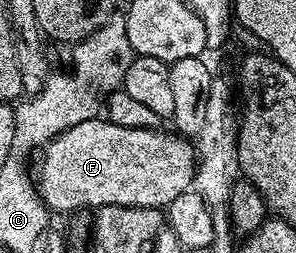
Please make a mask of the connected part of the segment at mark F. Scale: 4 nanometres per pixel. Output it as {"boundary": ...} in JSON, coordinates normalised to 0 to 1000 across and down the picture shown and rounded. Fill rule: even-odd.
{"boundary":[[[338,458],[280,486],[253,486],[253,502],[213,518],[182,557],[149,577],[135,609],[139,688],[122,688],[118,727],[152,822],[193,846],[240,842],[284,810],[304,810],[304,830],[314,834],[338,826],[345,810],[426,810],[459,826],[568,818],[578,787],[618,771],[618,755],[632,755],[655,727],[666,696],[666,613],[649,553],[584,518],[544,522],[541,506],[402,502],[385,478],[345,470]]]}

